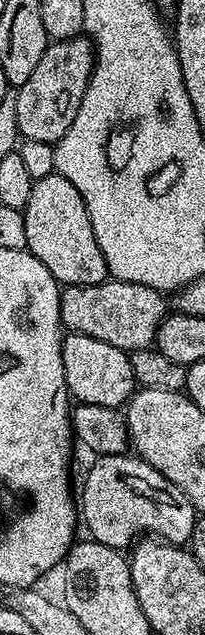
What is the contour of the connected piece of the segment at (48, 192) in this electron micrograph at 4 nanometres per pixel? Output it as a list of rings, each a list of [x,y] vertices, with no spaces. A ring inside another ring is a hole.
[[[53,172],[42,179],[33,181],[30,191],[30,203],[22,211],[26,219],[26,243],[29,253],[39,259],[46,271],[54,275],[61,286],[97,285],[109,280],[108,264],[102,255],[102,247],[98,247],[98,239],[94,239],[94,227],[90,227],[90,215],[86,211],[86,203],[82,203],[82,195],[78,195],[78,187],[70,183],[61,173]]]

